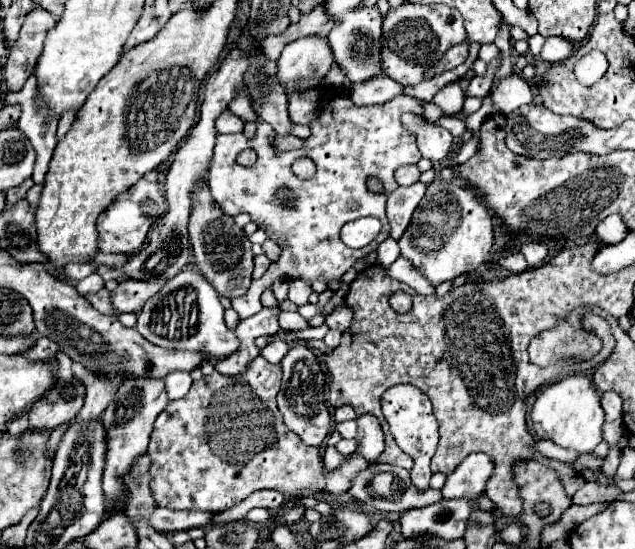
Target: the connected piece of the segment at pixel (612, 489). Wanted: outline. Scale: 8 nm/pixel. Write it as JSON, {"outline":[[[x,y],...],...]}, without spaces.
{"outline":[[[587,482],[575,496],[573,502],[575,504],[593,504],[593,502],[611,502],[619,496],[619,488],[617,486],[603,486],[597,482]]]}

